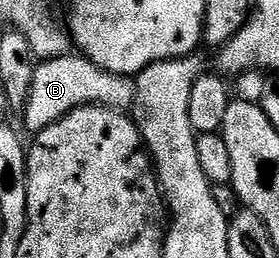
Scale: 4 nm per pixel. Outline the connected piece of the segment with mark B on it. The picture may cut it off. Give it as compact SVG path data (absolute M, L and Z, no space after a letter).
M72 53L67 56L53 58L40 62L34 71L33 85L30 89L29 101L23 112L25 125L31 131L30 134L36 135L55 124L61 117L68 115L72 109L86 106L111 107L115 110L128 110L136 97L135 79L119 74L111 74L107 70L93 65L91 61L82 55Z

